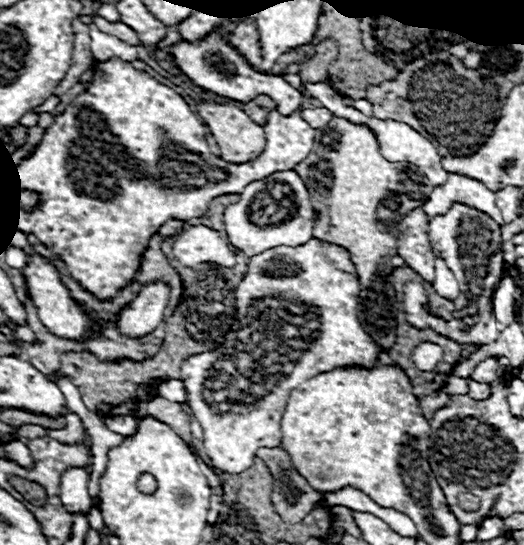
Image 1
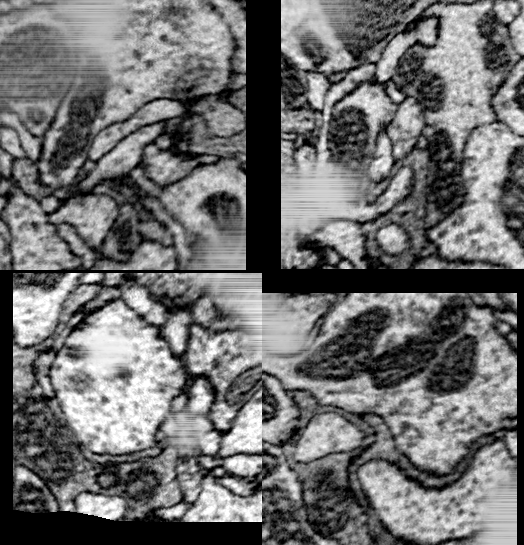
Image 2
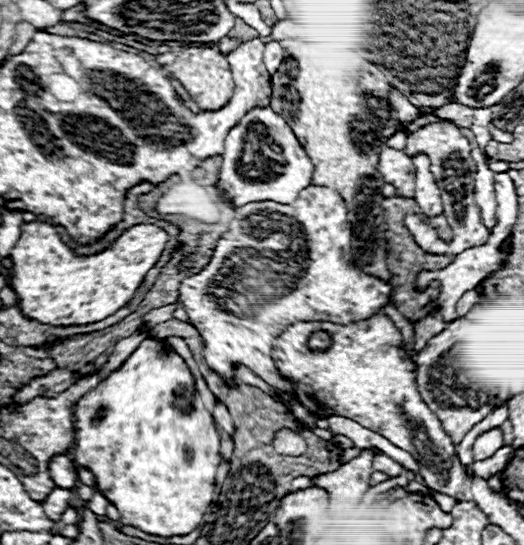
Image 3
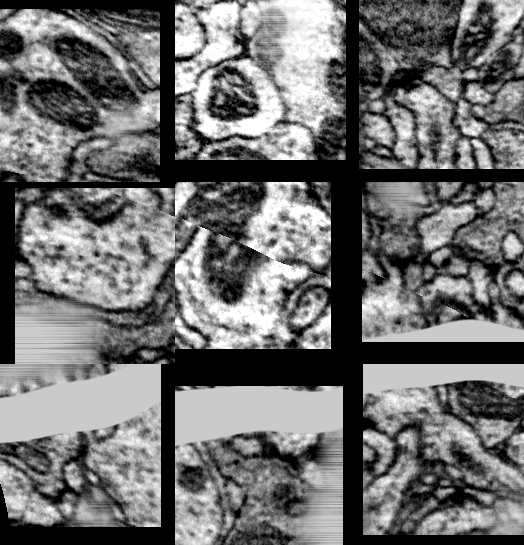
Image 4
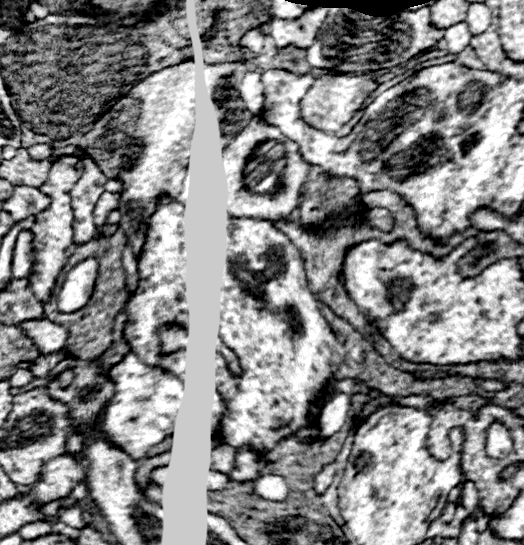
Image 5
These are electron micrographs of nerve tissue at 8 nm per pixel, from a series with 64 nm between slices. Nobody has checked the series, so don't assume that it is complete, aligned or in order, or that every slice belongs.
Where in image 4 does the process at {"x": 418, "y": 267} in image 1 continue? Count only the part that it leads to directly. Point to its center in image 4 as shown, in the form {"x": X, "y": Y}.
{"x": 377, "y": 125}

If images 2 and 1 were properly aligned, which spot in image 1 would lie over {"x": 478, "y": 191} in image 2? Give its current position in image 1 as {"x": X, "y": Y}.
{"x": 345, "y": 306}

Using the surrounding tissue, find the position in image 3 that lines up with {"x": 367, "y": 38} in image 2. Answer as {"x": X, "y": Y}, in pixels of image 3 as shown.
{"x": 419, "y": 80}

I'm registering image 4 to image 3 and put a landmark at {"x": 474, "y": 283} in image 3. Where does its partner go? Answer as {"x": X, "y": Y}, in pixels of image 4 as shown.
{"x": 451, "y": 237}

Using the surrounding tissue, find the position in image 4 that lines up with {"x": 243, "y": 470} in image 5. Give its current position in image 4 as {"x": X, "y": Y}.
{"x": 310, "y": 475}

